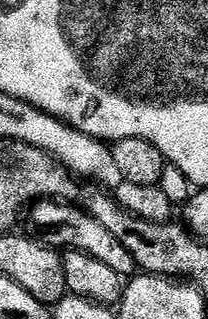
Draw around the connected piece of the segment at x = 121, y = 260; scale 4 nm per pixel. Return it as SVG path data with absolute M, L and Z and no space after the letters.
M43 199L36 201L27 210L26 221L27 217L29 223L37 229L35 232L53 249L57 251L77 249L83 253L94 255L94 259L106 263L125 279L131 278L137 272L138 266L136 260L130 255L130 251L126 251L126 247L122 247L122 243L118 243L118 239L114 239L114 235L110 235L110 231L106 231L106 227L102 227L102 223L95 221L91 215L84 212L83 208L72 203Z

